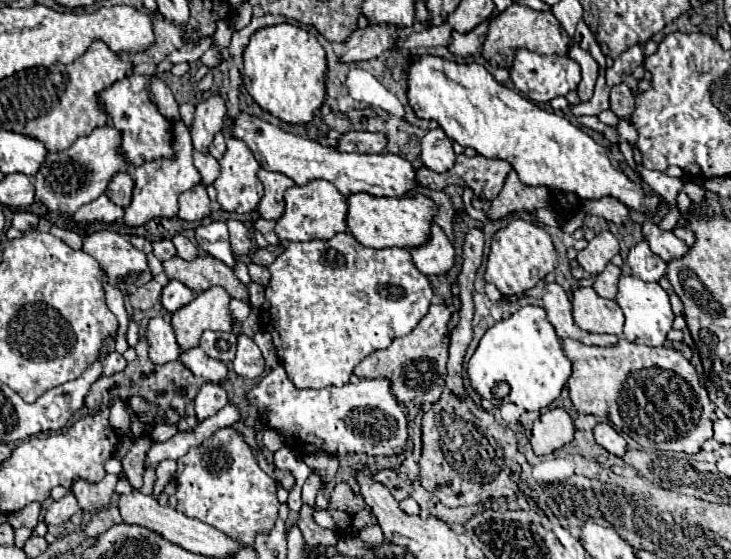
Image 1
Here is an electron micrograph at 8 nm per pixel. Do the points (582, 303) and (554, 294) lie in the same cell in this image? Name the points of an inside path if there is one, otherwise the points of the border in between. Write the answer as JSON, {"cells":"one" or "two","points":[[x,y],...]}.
{"cells":"two","points":[[570,294],[572,315],[575,324],[581,330],[591,334],[612,334],[618,337]]}

